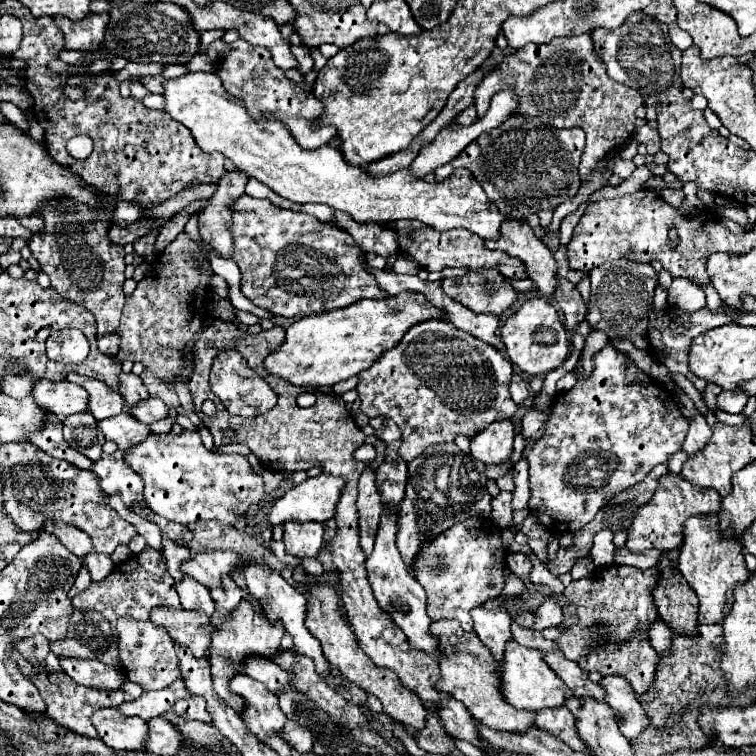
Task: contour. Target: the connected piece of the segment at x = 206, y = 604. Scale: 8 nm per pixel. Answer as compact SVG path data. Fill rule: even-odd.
M185 578L183 582L177 584L177 594L181 598L181 604L185 610L203 610L207 616L213 616L215 612L215 602L205 586L201 586L193 578Z

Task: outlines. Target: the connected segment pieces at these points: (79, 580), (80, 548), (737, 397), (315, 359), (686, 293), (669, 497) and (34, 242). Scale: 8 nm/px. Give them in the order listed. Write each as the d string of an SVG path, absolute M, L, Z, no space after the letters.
M85 566L79 570L79 574L77 574L77 578L75 578L75 584L73 584L73 588L69 590L69 598L73 598L73 596L77 596L79 592L83 592L87 586L91 584L91 578L89 578L89 570L85 570Z
M47 522L45 530L55 534L81 560L85 560L85 556L93 550L91 538L83 530L77 530L75 526L69 526L65 522Z
M731 390L731 392L721 392L719 396L717 396L717 406L721 408L721 410L725 410L725 412L731 412L731 414L741 414L743 412L743 408L745 408L745 404L747 404L747 394L743 392L743 390Z
M403 292L385 300L361 300L345 310L311 314L287 328L285 342L269 352L263 368L293 386L333 386L367 370L383 350L393 348L403 338L409 326L439 316L439 310L423 294L415 292Z
M675 278L673 280L668 291L668 302L689 313L701 310L706 305L702 288L686 278Z
M675 474L663 476L659 480L659 486L657 486L651 502L645 504L635 514L633 524L627 530L625 546L631 552L643 552L643 550L649 550L649 548L657 548L657 550L679 548L683 544L683 528L685 528L687 518L699 516L699 514L717 516L719 510L721 510L721 496L717 494L717 490L693 486L693 484L689 484L687 480L683 480L681 476L675 476Z
M61 200L45 204L41 210L45 230L33 234L29 248L39 260L41 270L51 278L51 286L71 302L87 308L97 320L97 342L99 350L107 356L113 356L119 350L119 338L115 334L123 310L123 282L125 282L125 252L121 246L107 240L109 222L105 216L91 214L87 206L77 206L77 202Z

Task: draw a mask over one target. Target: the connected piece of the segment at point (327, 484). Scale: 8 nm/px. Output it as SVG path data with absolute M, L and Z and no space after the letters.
M319 474L307 478L299 486L287 490L283 498L277 498L267 514L269 526L283 526L287 520L295 522L325 522L333 518L335 504L345 482L331 474Z

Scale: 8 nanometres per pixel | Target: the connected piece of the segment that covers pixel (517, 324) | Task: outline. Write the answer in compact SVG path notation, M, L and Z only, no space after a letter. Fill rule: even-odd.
M545 298L527 300L501 328L501 340L507 350L507 358L529 376L545 376L559 368L569 356L569 336L561 322L561 316L553 304Z

